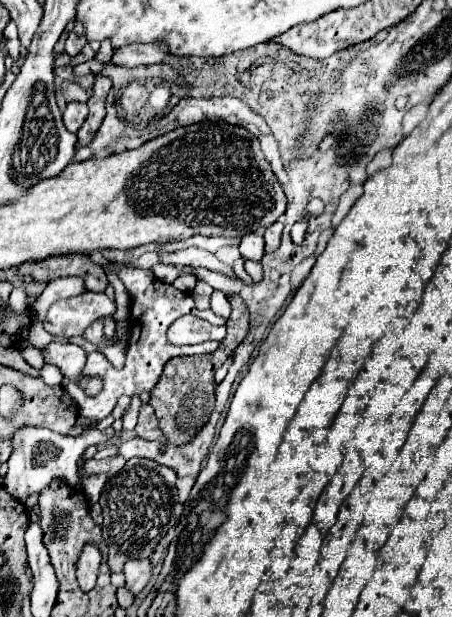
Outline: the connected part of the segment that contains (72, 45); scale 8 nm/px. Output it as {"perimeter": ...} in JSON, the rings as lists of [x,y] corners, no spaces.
{"perimeter":[[[76,22],[76,28],[70,32],[70,36],[66,40],[66,54],[76,56],[84,48],[84,44],[86,44],[86,38],[82,36],[82,26]]]}

